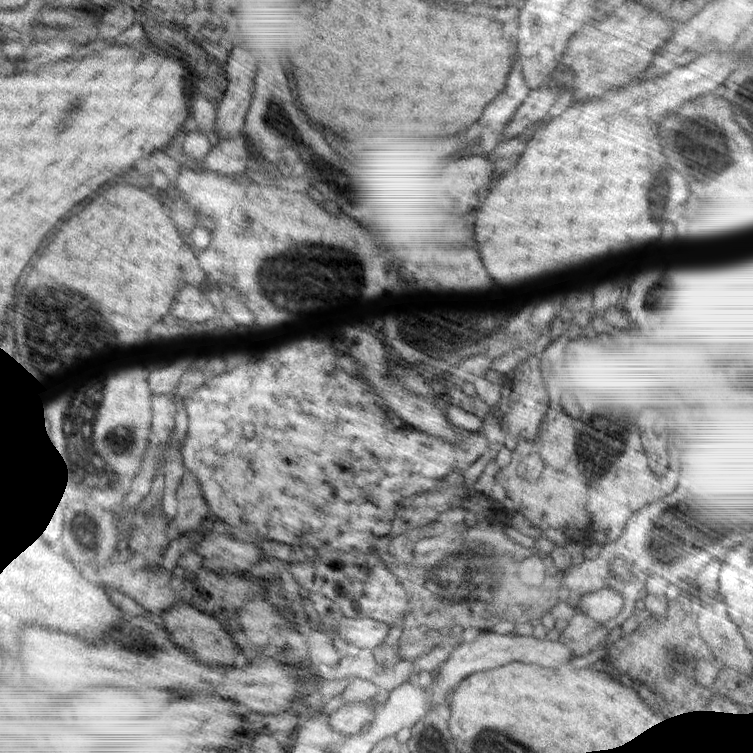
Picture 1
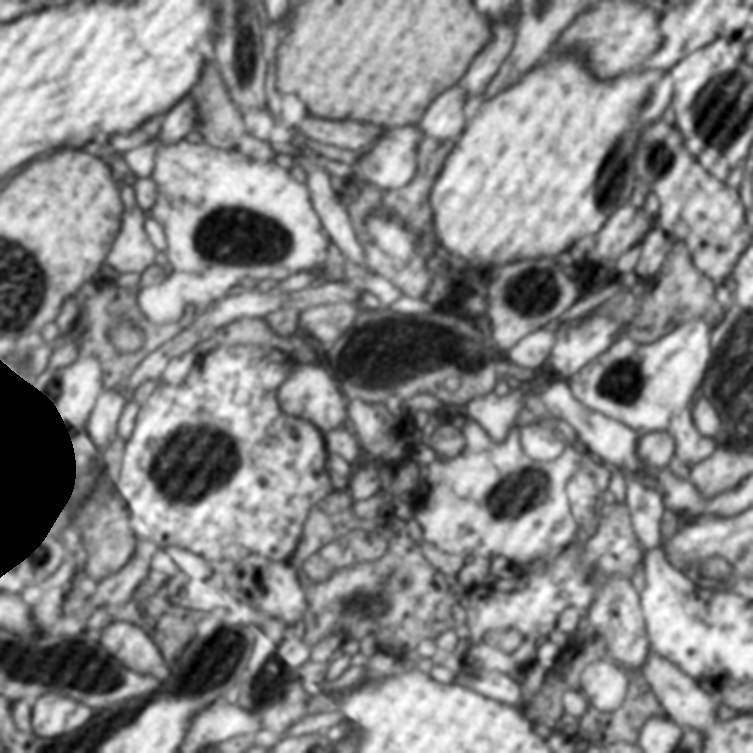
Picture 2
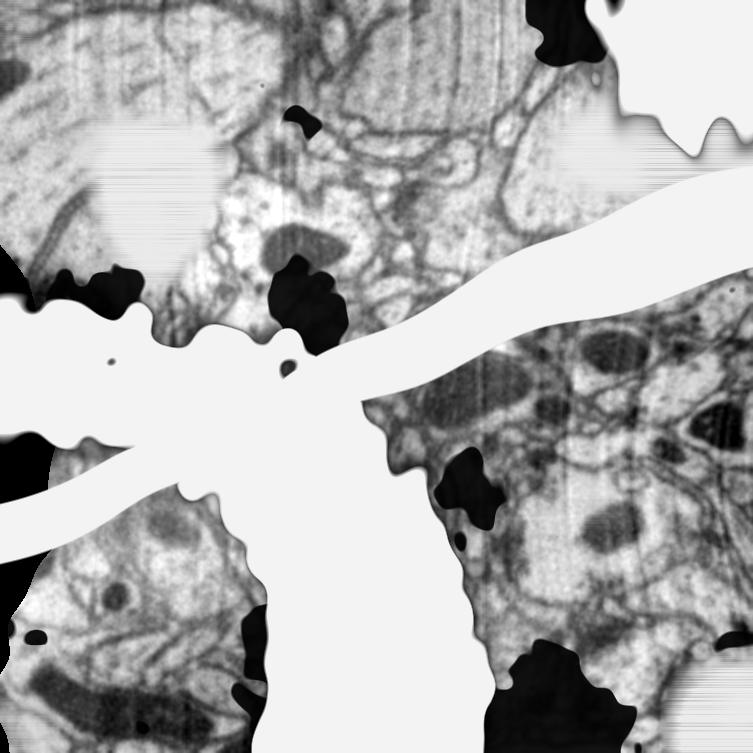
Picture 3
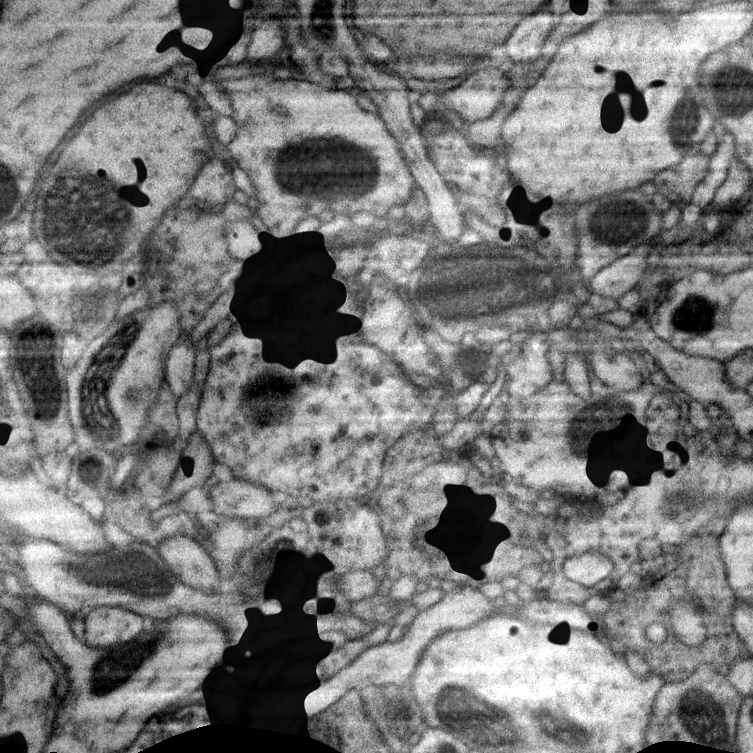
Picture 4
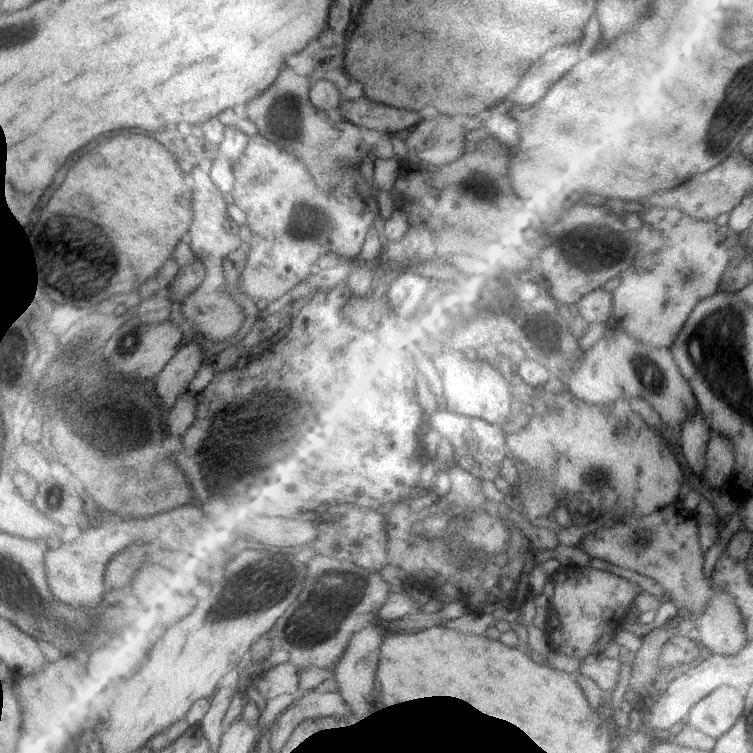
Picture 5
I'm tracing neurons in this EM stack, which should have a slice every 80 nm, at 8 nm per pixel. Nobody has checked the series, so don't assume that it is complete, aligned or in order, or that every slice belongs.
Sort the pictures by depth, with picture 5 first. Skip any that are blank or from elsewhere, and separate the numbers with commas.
5, 3, 2, 4, 1

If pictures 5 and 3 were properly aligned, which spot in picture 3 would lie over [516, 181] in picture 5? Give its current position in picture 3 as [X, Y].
[514, 201]

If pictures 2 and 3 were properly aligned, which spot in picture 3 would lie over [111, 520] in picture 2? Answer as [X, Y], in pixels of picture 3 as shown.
[198, 574]

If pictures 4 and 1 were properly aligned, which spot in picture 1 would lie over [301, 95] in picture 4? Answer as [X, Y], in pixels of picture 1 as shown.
[267, 197]

